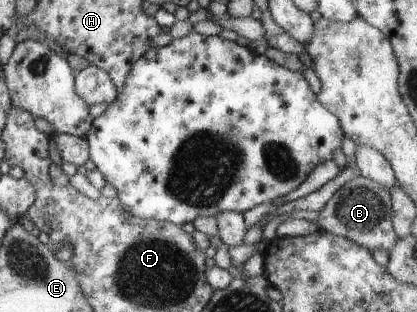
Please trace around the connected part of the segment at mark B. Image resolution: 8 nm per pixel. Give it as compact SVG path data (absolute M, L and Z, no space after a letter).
M362 175L352 178L352 180L346 182L343 187L338 189L327 202L327 205L318 211L318 214L320 214L320 222L318 222L318 225L324 228L324 230L338 236L343 236L355 242L358 246L367 248L372 254L376 250L390 252L394 248L394 244L398 242L394 227L392 226L391 194L388 192L388 188L384 188L382 184L376 184L376 182L364 178Z

